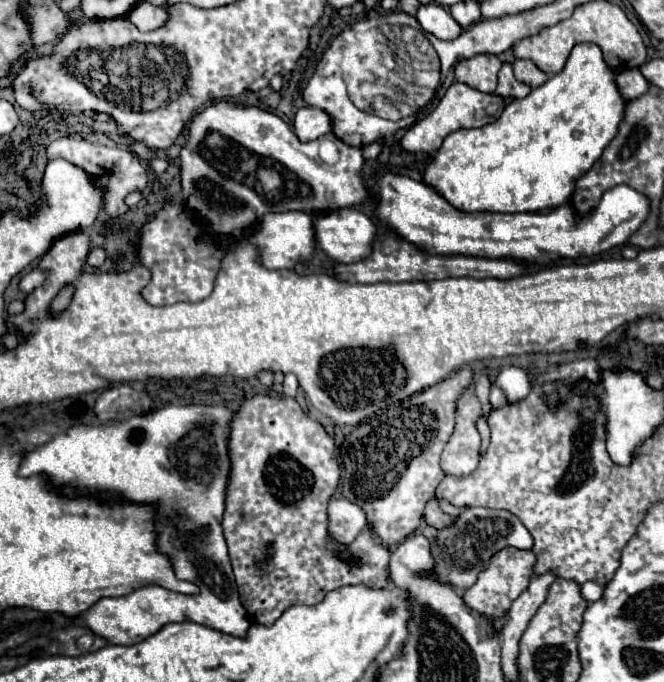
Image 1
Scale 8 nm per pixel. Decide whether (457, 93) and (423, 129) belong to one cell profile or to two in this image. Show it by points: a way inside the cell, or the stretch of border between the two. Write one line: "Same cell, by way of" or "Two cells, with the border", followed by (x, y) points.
Same cell, by way of (444, 109)

